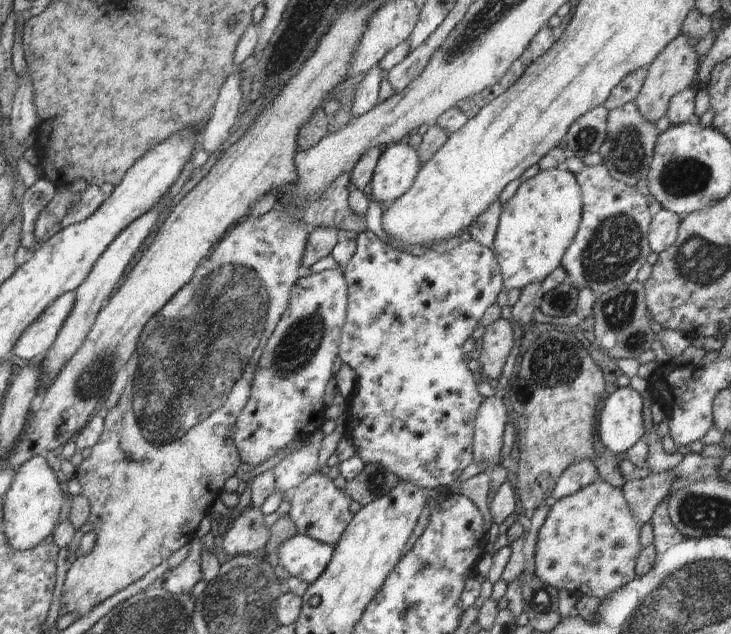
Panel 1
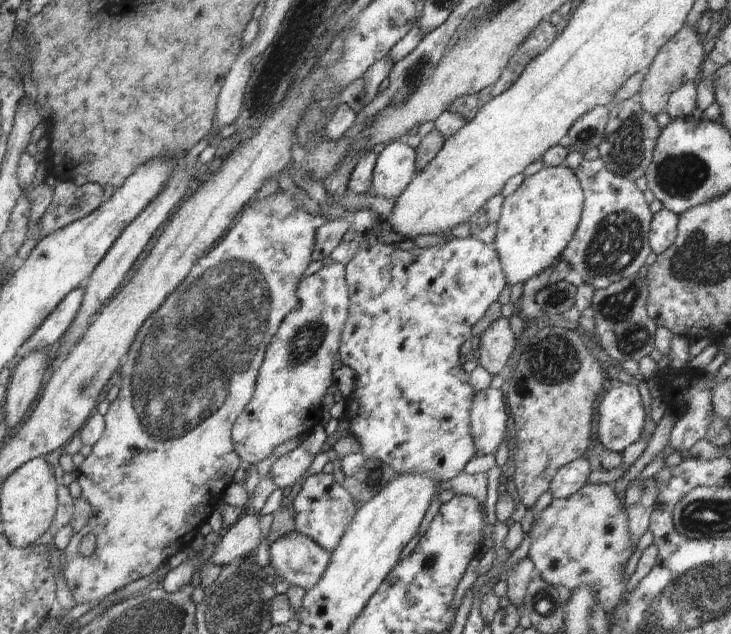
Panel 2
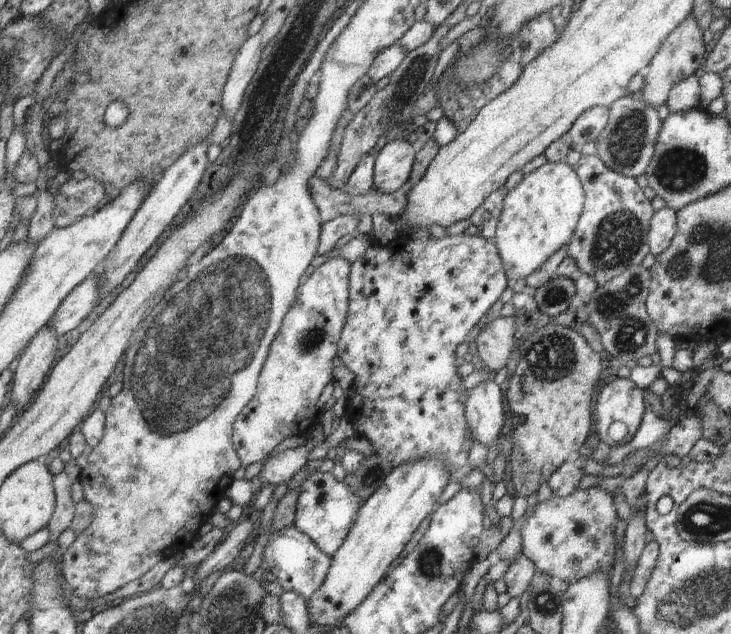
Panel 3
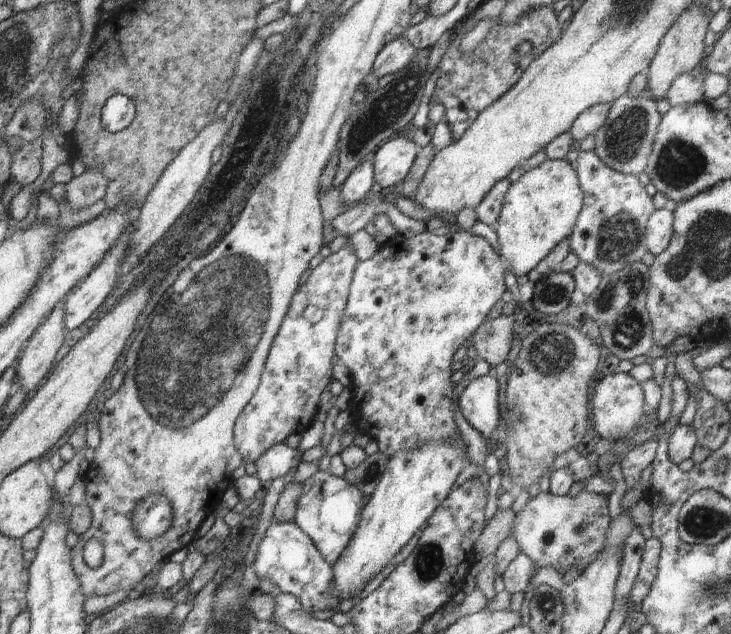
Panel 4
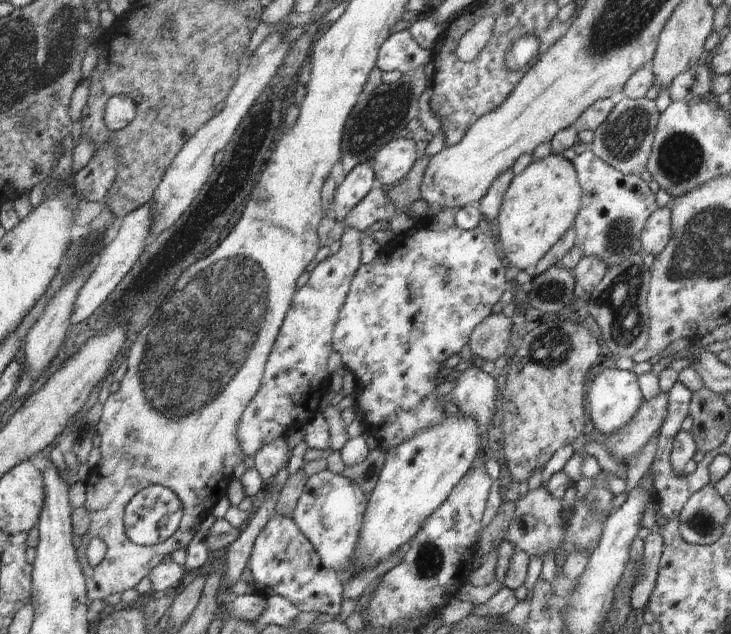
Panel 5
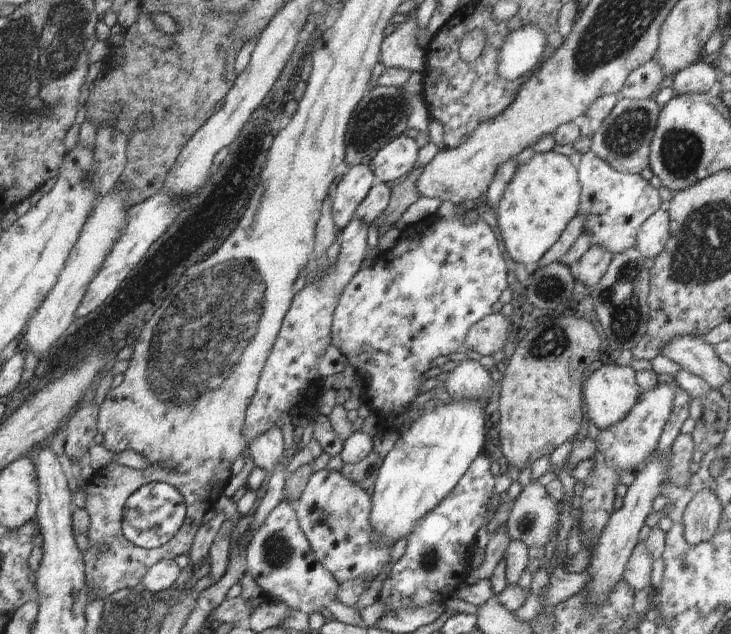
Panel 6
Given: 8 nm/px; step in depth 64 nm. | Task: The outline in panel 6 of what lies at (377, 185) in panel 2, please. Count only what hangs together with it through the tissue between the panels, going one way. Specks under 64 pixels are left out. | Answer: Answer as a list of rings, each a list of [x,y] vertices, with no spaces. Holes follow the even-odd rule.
[[[402,134],[378,149],[376,156],[368,162],[380,183],[391,185],[414,168],[418,151],[416,140]]]

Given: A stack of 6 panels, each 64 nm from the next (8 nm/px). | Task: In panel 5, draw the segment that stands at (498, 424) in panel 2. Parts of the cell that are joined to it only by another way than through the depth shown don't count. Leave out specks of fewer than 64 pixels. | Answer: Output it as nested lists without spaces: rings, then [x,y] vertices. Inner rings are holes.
[[[472,364],[455,381],[451,391],[453,402],[485,435],[496,413],[496,380]]]

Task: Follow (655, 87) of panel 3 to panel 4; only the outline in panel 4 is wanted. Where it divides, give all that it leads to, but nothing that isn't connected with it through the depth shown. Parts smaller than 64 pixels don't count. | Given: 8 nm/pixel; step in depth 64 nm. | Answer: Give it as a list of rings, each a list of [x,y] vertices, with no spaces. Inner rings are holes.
[[[692,1],[690,8],[684,14],[680,14],[680,18],[668,28],[668,32],[660,40],[660,46],[658,46],[658,50],[646,70],[648,75],[646,91],[652,94],[650,100],[658,102],[662,98],[667,98],[668,89],[678,76],[703,65],[703,55],[704,50],[706,50],[704,39],[706,32],[708,32],[710,15],[709,10],[702,10],[700,4]]]

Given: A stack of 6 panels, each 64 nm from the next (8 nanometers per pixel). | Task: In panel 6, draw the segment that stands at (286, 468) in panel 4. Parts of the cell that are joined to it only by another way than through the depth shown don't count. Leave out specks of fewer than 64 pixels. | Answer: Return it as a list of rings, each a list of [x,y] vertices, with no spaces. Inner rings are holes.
[[[278,427],[270,428],[268,432],[252,440],[247,448],[255,466],[262,468],[267,475],[272,474],[284,458],[284,434]]]

